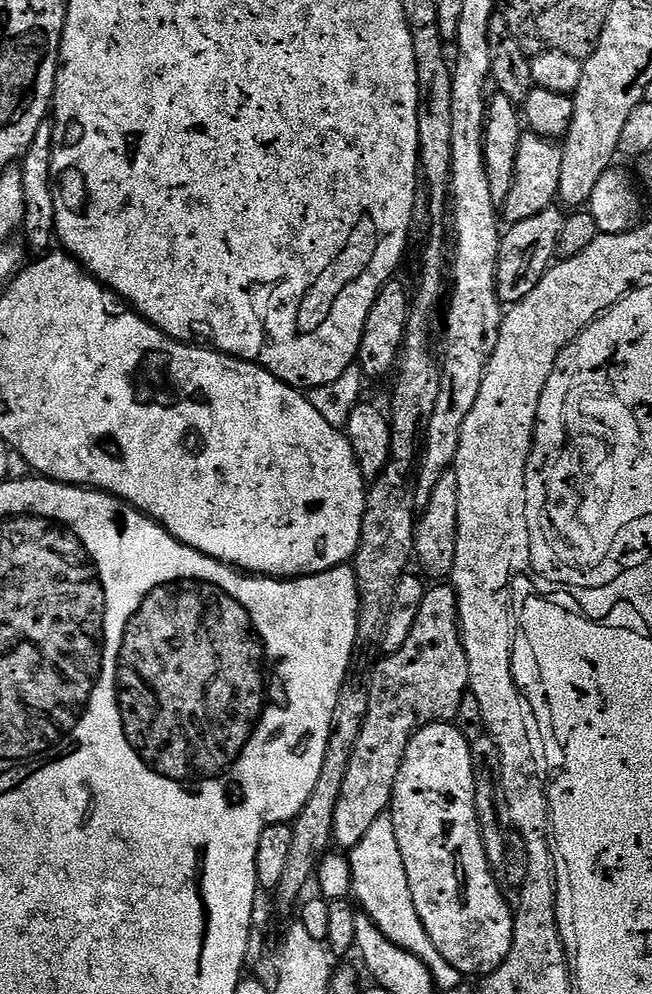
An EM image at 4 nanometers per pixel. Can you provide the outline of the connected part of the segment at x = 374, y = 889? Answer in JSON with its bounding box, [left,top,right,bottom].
[351,815,434,965]

